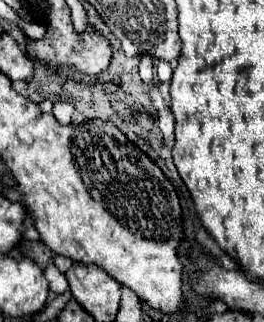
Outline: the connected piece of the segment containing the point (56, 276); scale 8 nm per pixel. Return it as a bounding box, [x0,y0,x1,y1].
[44,263,68,295]

